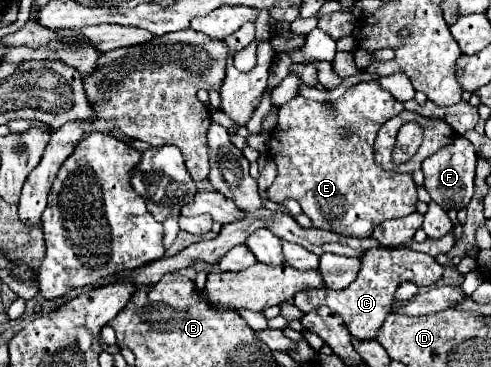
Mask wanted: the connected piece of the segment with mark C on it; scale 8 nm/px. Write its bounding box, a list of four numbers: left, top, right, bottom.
[294,248,442,340]

